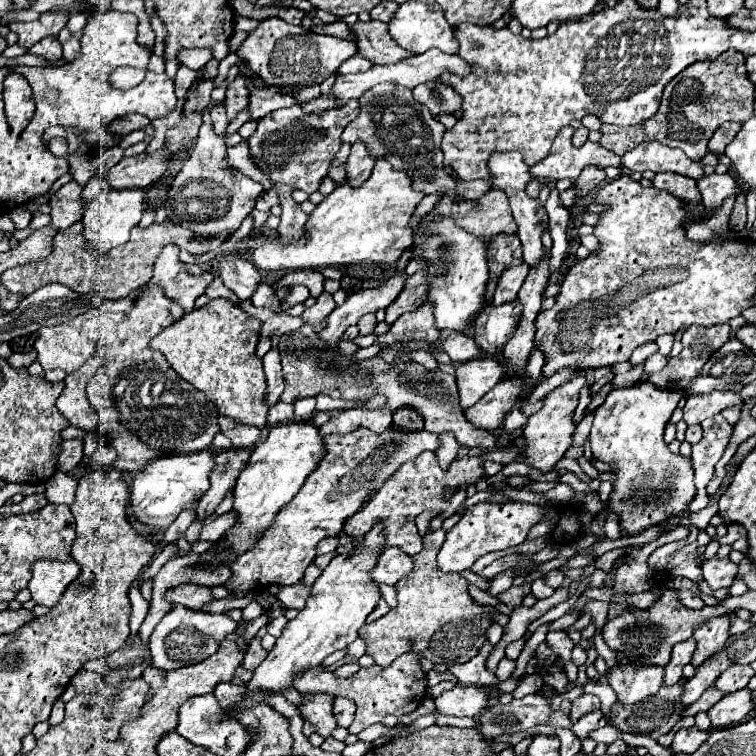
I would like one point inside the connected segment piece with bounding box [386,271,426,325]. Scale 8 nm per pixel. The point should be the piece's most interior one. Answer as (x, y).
(414, 294)

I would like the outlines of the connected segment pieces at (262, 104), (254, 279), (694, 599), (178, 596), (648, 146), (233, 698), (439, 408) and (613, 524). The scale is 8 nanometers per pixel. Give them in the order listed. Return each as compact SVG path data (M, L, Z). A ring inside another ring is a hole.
M256 87L250 89L250 105L248 105L248 113L254 121L266 117L268 113L282 109L282 107L292 107L292 105L302 105L298 101L296 95L290 93L276 93L276 89L272 87Z
M236 253L220 257L218 267L220 267L220 279L238 299L250 299L258 289L258 283L262 281L262 275L254 267L254 263L242 259L242 255Z
M680 591L680 593L678 593L678 599L680 599L686 607L690 607L690 609L702 609L702 607L704 607L704 601L702 601L696 593L692 593L692 591Z
M194 583L180 585L174 591L166 592L168 603L182 603L190 609L202 609L206 603L214 599L210 587L204 585L194 585Z
M642 143L636 149L628 151L626 155L622 155L622 167L630 169L630 171L672 171L672 173L680 173L692 179L702 179L704 171L702 165L692 161L686 153L682 153L680 149L672 149L660 143Z
M218 683L214 689L214 697L218 699L222 709L228 709L232 705L236 705L236 701L246 693L244 685L232 685L232 683Z
M324 291L316 299L316 303L312 307L306 307L304 313L300 315L304 325L280 337L278 351L282 355L282 371L286 381L286 389L280 399L284 403L294 403L304 397L316 397L318 393L326 393L338 399L368 399L372 395L386 395L388 403L384 405L384 409L390 407L394 411L398 407L414 407L424 417L424 429L430 433L452 431L460 445L478 447L482 451L498 449L496 445L498 435L470 427L470 423L466 423L464 419L464 413L458 411L458 391L456 391L454 375L446 375L442 371L432 373L418 363L406 363L406 367L398 363L398 371L392 373L392 371L386 371L386 363L382 363L382 359L378 357L372 357L368 361L354 361L352 357L340 355L336 353L336 349L326 347L326 343L322 343L316 337L314 325L318 325L334 307L336 303L332 295ZM308 317L314 317L314 319L308 321Z
M610 513L610 517L606 519L606 527L604 527L604 531L606 531L606 537L612 539L612 541L616 541L616 539L622 537L622 533L620 533L620 525L618 525L618 519L616 519L612 513Z

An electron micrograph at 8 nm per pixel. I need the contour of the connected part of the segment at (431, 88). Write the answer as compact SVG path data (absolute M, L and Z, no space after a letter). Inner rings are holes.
M428 81L414 87L414 99L424 103L434 117L454 115L462 103L462 97L442 81Z

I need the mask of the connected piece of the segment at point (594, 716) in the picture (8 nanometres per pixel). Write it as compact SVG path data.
M592 711L592 713L584 715L578 723L574 723L574 725L572 725L572 731L574 731L576 737L586 739L590 731L594 731L594 729L598 729L598 727L604 727L604 725L606 725L606 719L602 717L602 713L600 713L600 711Z

